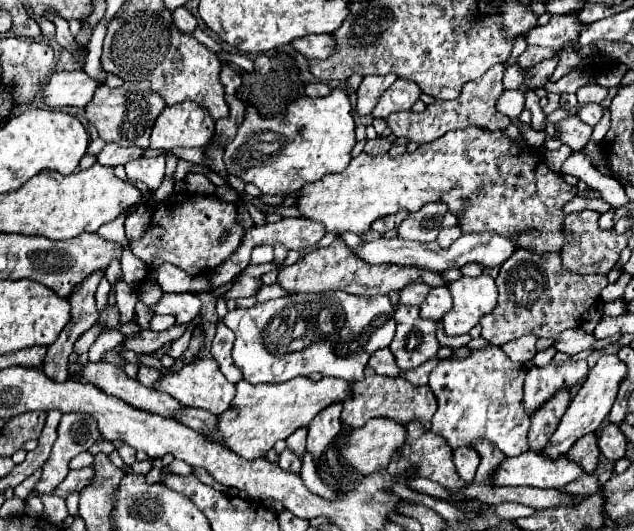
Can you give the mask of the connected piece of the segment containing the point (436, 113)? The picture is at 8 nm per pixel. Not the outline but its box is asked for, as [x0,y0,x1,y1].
[386,65,510,145]

